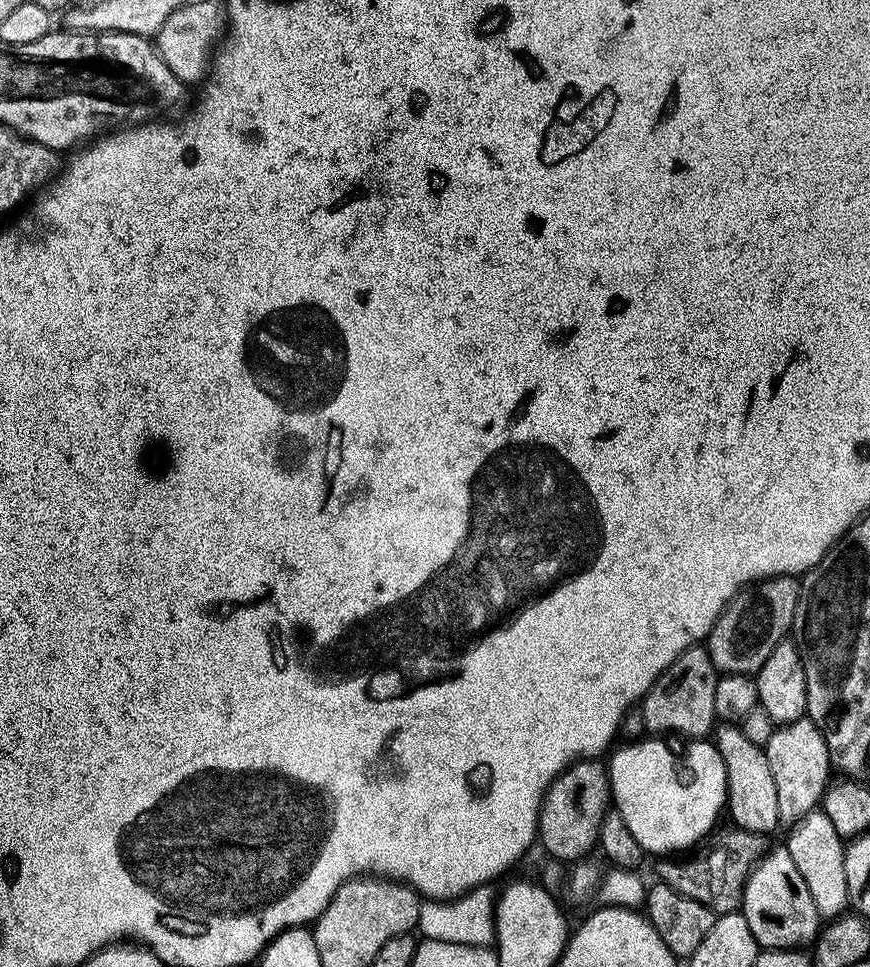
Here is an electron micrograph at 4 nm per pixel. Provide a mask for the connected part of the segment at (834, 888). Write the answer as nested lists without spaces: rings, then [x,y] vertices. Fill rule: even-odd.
[[[824,810],[805,812],[792,828],[786,847],[790,858],[794,858],[794,866],[798,866],[798,874],[806,878],[806,886],[810,886],[810,898],[814,898],[814,906],[821,917],[836,918],[845,911],[850,899],[847,890],[846,870],[844,869],[845,841],[840,841],[840,832]]]

